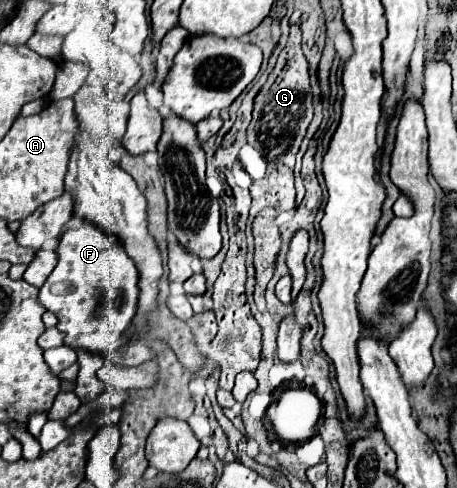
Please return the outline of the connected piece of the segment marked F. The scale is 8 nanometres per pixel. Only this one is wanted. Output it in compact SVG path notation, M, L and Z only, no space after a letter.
M83 224L79 228L71 228L63 234L61 242L59 242L59 248L57 248L57 254L59 254L59 262L55 266L55 270L51 272L51 276L47 278L47 282L43 284L43 288L39 290L39 302L51 310L59 322L57 322L57 328L59 332L63 332L63 344L73 348L73 350L87 350L87 352L101 352L105 354L105 362L103 367L96 372L97 378L100 379L100 373L103 373L105 366L115 366L108 358L109 350L115 346L115 342L123 336L125 328L131 324L133 316L135 316L135 310L137 310L137 296L139 296L139 288L137 288L137 282L139 282L139 272L133 264L133 260L125 254L123 246L115 240L115 238L109 238L107 234L103 234L103 230L95 228L93 224Z

